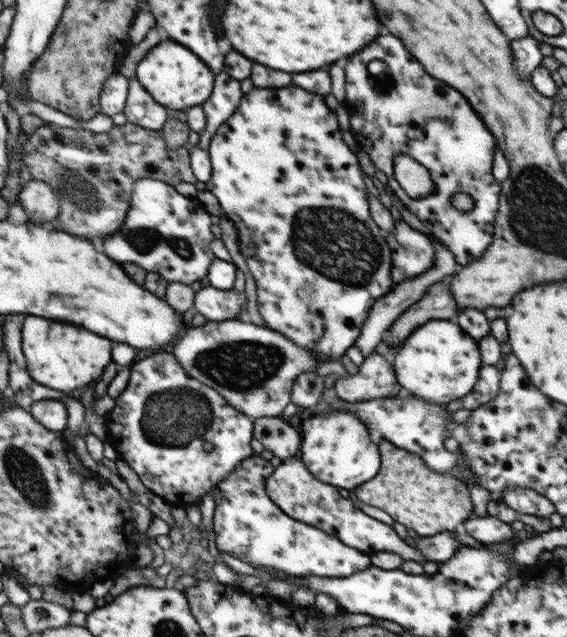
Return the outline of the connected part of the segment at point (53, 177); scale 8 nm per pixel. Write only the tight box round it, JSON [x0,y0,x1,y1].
[21,122,198,240]

